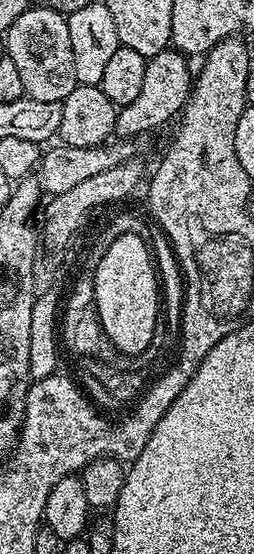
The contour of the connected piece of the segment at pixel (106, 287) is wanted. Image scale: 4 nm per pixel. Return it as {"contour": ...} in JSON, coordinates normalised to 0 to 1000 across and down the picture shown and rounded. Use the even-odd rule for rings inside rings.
{"contour":[[[516,417],[480,422],[445,430],[402,466],[370,477],[394,587],[461,637],[492,644],[563,644],[579,637],[622,583],[630,527],[614,522],[614,484],[583,457],[583,437],[571,428],[535,426]]]}

